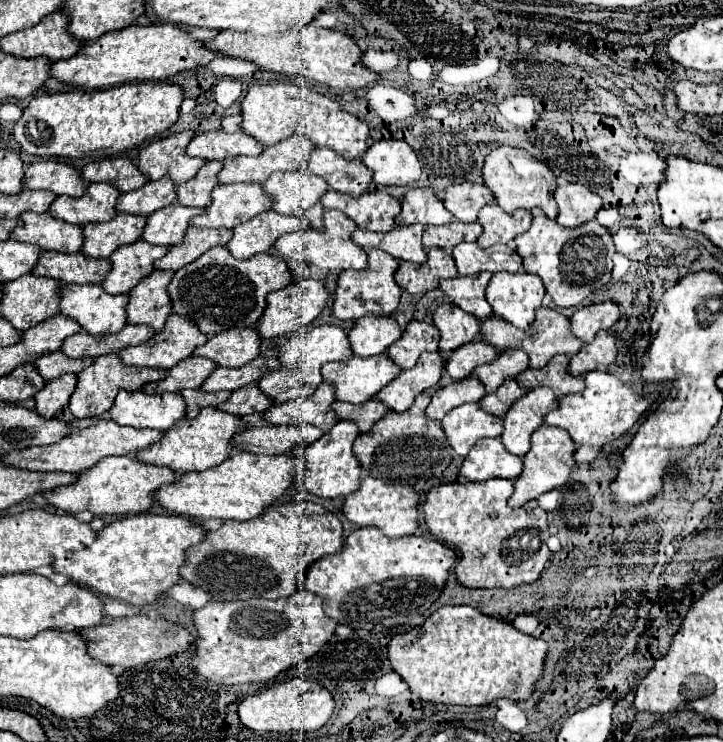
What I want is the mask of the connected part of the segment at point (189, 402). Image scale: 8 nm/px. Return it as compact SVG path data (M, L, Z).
M186 389L186 391L182 391L182 397L184 397L186 407L188 407L186 417L188 417L188 419L194 419L200 409L204 409L204 407L218 407L220 403L228 401L230 395L232 395L230 391L206 393L206 391L202 391L202 389L196 389L196 391L194 391L194 389Z

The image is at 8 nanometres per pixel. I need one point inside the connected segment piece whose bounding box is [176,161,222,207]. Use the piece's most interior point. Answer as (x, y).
(195, 193)

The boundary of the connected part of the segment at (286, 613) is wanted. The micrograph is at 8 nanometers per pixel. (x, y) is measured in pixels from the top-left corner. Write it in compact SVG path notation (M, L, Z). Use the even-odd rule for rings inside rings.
M306 589L280 599L208 603L194 613L198 629L192 667L218 685L268 681L316 655L334 635L336 625L322 609L322 599Z

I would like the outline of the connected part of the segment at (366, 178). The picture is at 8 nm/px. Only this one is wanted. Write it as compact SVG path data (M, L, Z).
M314 149L310 157L308 171L322 177L332 189L348 193L352 197L360 197L368 191L372 183L370 169L362 163L362 159L342 159L332 149Z

